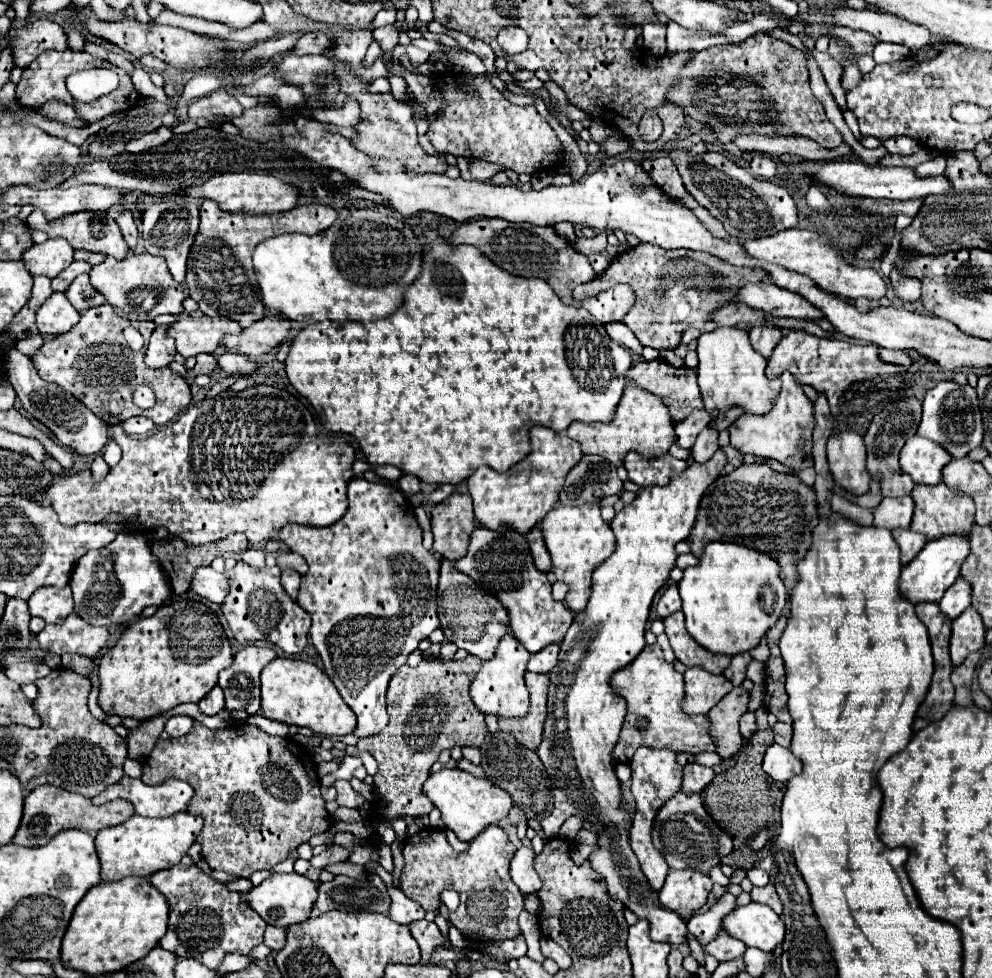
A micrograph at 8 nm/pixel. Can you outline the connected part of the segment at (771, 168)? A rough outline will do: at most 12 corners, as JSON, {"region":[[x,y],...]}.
{"region":[[756,152],[750,172],[756,178],[772,178],[776,162]]}

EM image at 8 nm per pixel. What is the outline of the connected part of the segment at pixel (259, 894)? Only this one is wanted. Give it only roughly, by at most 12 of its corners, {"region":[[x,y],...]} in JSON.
{"region":[[272,874],[244,896],[266,924],[304,922],[316,882]]}

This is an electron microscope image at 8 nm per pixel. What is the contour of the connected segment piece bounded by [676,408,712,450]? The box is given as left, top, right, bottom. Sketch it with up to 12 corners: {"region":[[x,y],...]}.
{"region":[[704,408],[676,424],[678,446],[690,450],[698,432],[712,422]]}

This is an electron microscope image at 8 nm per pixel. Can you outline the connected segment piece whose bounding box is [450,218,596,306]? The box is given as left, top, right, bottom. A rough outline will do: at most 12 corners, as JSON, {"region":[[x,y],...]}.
{"region":[[474,218],[450,236],[564,304],[596,272],[552,226]]}

